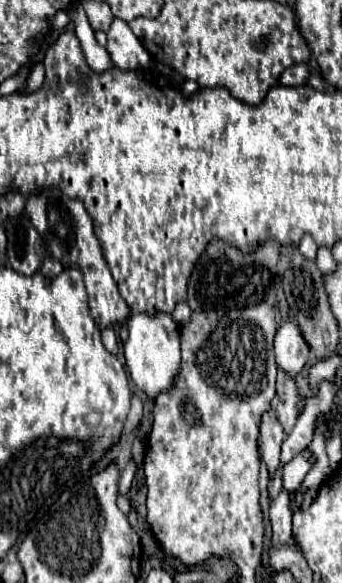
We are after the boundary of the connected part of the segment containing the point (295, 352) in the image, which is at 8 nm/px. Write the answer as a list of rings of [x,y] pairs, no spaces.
[[[287,321],[277,329],[275,335],[275,361],[277,367],[287,373],[289,377],[295,377],[307,363],[309,347],[297,327],[295,321]]]

